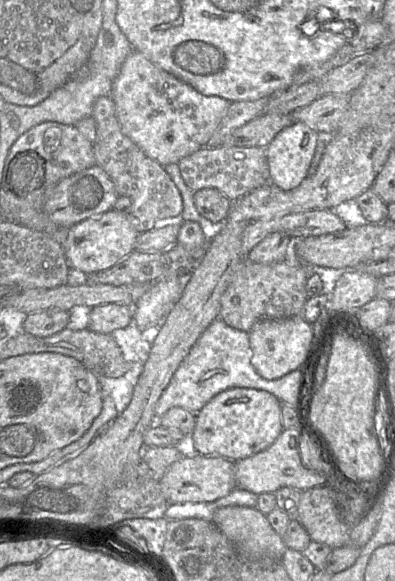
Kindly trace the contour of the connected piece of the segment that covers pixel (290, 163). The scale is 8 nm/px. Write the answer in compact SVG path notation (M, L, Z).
M293 122L282 129L265 148L269 181L289 191L308 175L314 156L317 132L303 122Z

